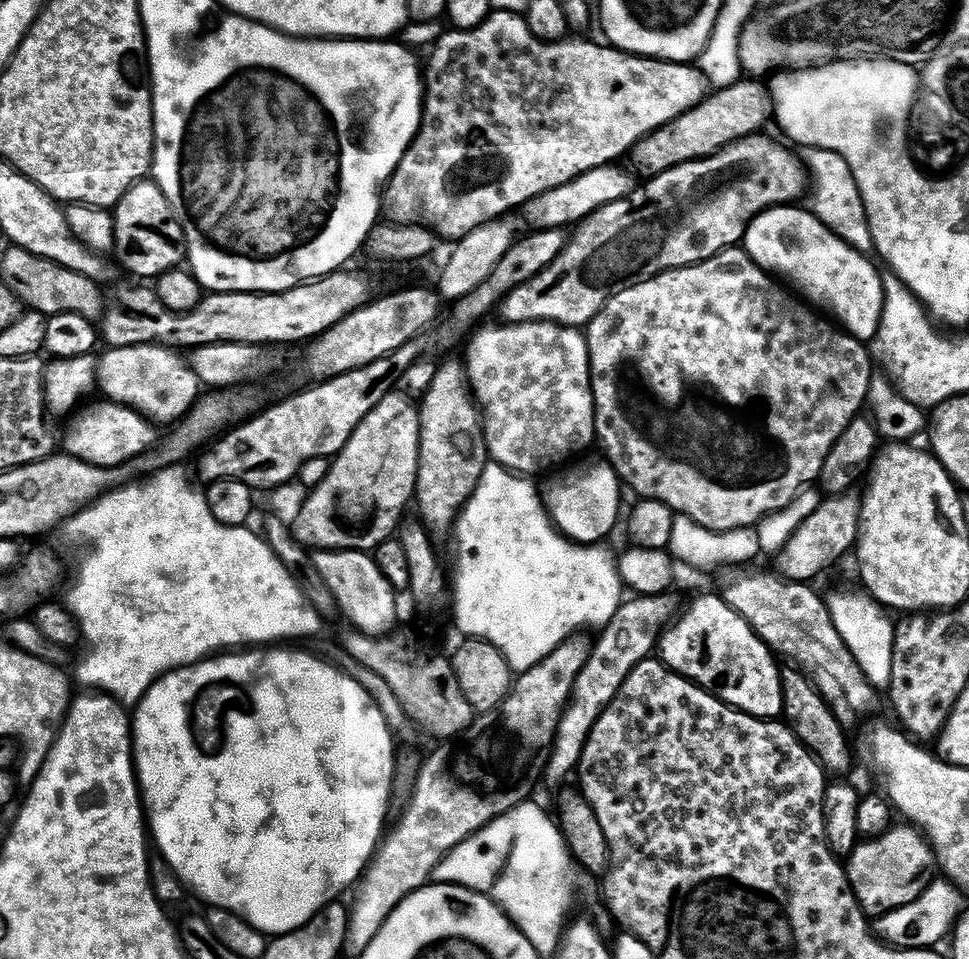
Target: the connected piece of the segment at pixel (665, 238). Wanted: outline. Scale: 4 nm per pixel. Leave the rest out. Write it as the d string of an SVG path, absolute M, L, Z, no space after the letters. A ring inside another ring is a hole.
M764 134L747 136L741 140L736 140L732 144L727 144L720 152L713 152L710 156L703 156L700 160L691 160L677 168L666 170L661 176L651 177L644 185L637 187L626 198L622 198L618 202L606 205L597 212L587 216L580 221L575 229L576 237L571 237L570 242L565 243L563 249L554 262L550 262L550 266L546 266L546 270L542 270L530 282L526 282L522 286L518 286L511 292L509 296L505 296L502 301L504 307L503 319L513 324L527 324L531 320L543 320L550 324L562 324L569 328L579 329L581 326L587 326L592 323L592 319L599 314L601 308L608 303L611 296L616 296L622 290L626 290L630 286L640 284L644 280L648 280L651 276L657 276L659 272L668 272L671 268L688 268L692 264L700 264L703 260L709 260L712 256L716 256L719 252L724 252L727 248L735 248L743 241L744 235L748 233L748 226L756 217L767 212L770 208L778 208L781 206L791 205L804 192L804 187L809 187L810 176L806 171L806 165L799 155L796 156L791 152L791 147L783 148L780 144L775 144L772 140L767 140Z

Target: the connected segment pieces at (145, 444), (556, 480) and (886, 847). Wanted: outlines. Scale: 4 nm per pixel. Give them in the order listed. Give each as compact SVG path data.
M89 403L87 405L89 408L85 412L77 411L71 417L72 425L64 436L63 451L67 455L78 458L82 462L90 462L94 466L113 468L130 462L135 456L140 456L146 449L152 447L153 425L148 423L145 417L133 411L132 408L125 408L123 404L103 403Z
M601 462L601 464L584 464L581 468L569 467L569 472L561 471L561 476L553 475L552 481L548 484L548 489L543 489L542 499L544 507L547 508L549 516L552 518L552 523L568 537L569 540L574 540L578 544L587 544L589 546L599 545L604 542L604 539L612 532L612 527L616 524L616 519L621 519L622 508L620 512L620 488L622 489L622 481L617 476L611 464Z
M872 838L865 839L857 843L856 849L846 860L848 884L856 895L856 901L861 909L869 913L872 911L873 917L876 918L917 900L930 883L928 871L934 868L931 859L920 861L904 844L880 843L884 842L877 842Z

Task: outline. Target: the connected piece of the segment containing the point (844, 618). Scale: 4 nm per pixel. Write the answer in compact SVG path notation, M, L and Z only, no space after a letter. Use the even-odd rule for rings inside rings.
M836 592L832 597L827 597L826 603L838 634L842 634L842 642L846 642L850 654L854 654L858 666L864 671L872 687L877 690L887 689L894 675L892 651L896 624L888 617L891 615L867 594L859 596L856 592Z

